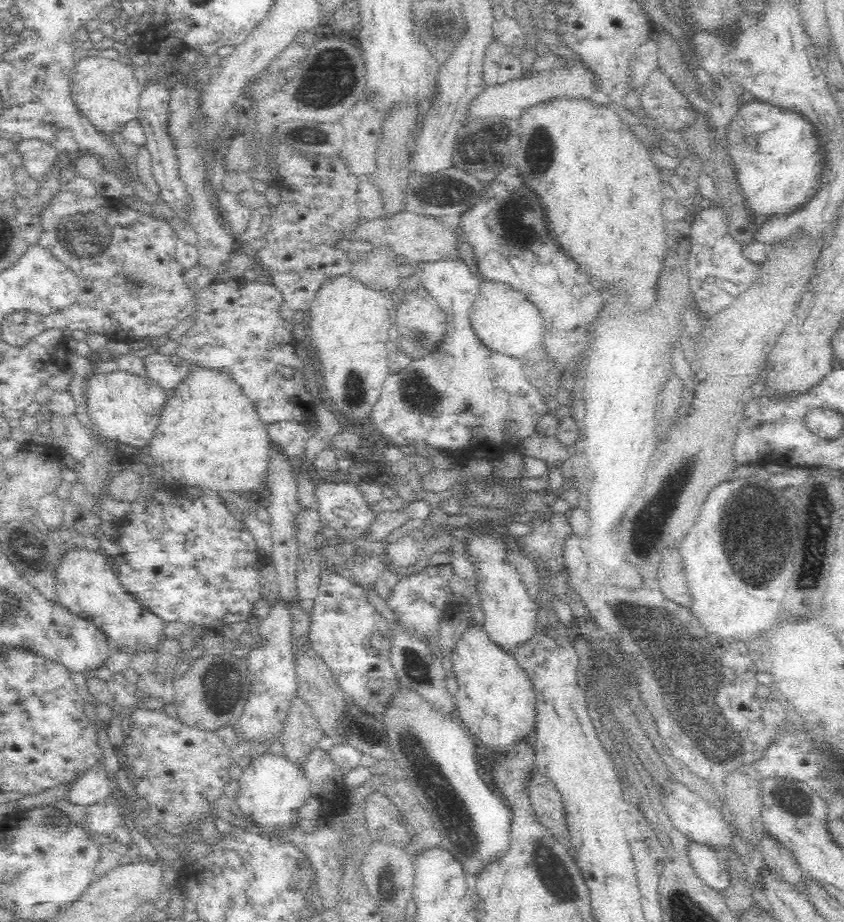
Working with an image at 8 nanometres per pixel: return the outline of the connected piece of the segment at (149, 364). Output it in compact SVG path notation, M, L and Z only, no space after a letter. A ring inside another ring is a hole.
M156 346L141 354L147 374L160 388L172 393L193 372L191 364L164 346Z

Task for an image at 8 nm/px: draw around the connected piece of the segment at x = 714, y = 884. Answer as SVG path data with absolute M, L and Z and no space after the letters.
M694 846L694 850L690 852L690 860L696 874L708 888L722 896L727 892L731 884L730 873L726 870L726 862L716 852L710 852L704 846Z

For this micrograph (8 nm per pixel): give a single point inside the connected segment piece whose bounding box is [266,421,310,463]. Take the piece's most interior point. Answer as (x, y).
(293, 435)

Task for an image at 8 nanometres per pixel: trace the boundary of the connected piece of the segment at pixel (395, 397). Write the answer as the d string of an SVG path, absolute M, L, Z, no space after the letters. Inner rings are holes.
M470 259L454 260L454 262L436 262L436 264L415 264L411 265L405 270L410 270L410 272L405 272L407 278L420 278L422 280L422 286L428 288L428 292L436 298L440 310L446 314L446 330L444 330L444 336L440 338L440 342L426 354L421 354L420 358L411 359L408 366L405 366L402 370L399 370L396 374L391 373L386 377L383 384L382 394L380 396L380 402L374 406L372 410L371 419L368 423L367 435L372 439L375 446L386 446L389 450L402 450L409 451L413 455L417 452L426 450L437 450L441 454L441 462L445 462L449 465L461 465L466 466L466 464L478 464L478 462L484 462L496 460L500 458L502 454L506 452L512 452L518 449L518 446L522 444L524 440L530 440L534 434L537 434L541 427L547 426L549 422L549 413L551 409L547 407L547 404L539 397L536 389L530 386L527 382L524 382L524 376L520 372L520 366L516 360L512 358L504 358L504 356L496 356L492 354L490 350L484 350L484 346L480 346L480 342L476 342L476 336L472 334L470 326L468 326L468 309L470 304L476 300L476 292L478 292L478 284L476 280L480 278L476 273L474 266Z

